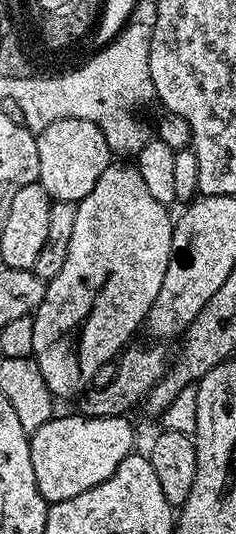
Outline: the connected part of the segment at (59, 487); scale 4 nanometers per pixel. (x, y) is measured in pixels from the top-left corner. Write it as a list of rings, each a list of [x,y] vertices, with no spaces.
[[[79,413],[57,414],[31,432],[30,465],[34,465],[34,481],[38,481],[38,493],[42,493],[45,501],[51,505],[78,497],[78,493],[86,493],[86,489],[94,489],[109,479],[114,469],[134,451],[132,427],[128,421],[122,415],[90,419]]]

